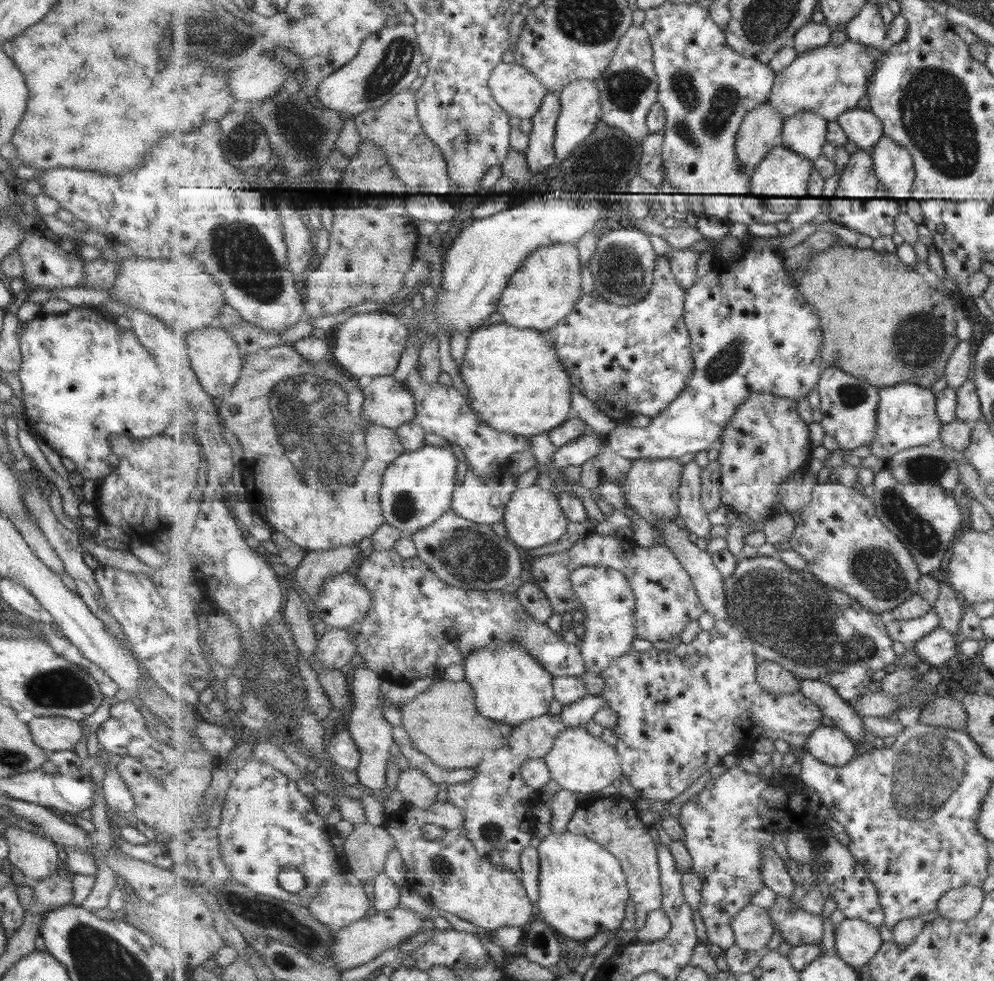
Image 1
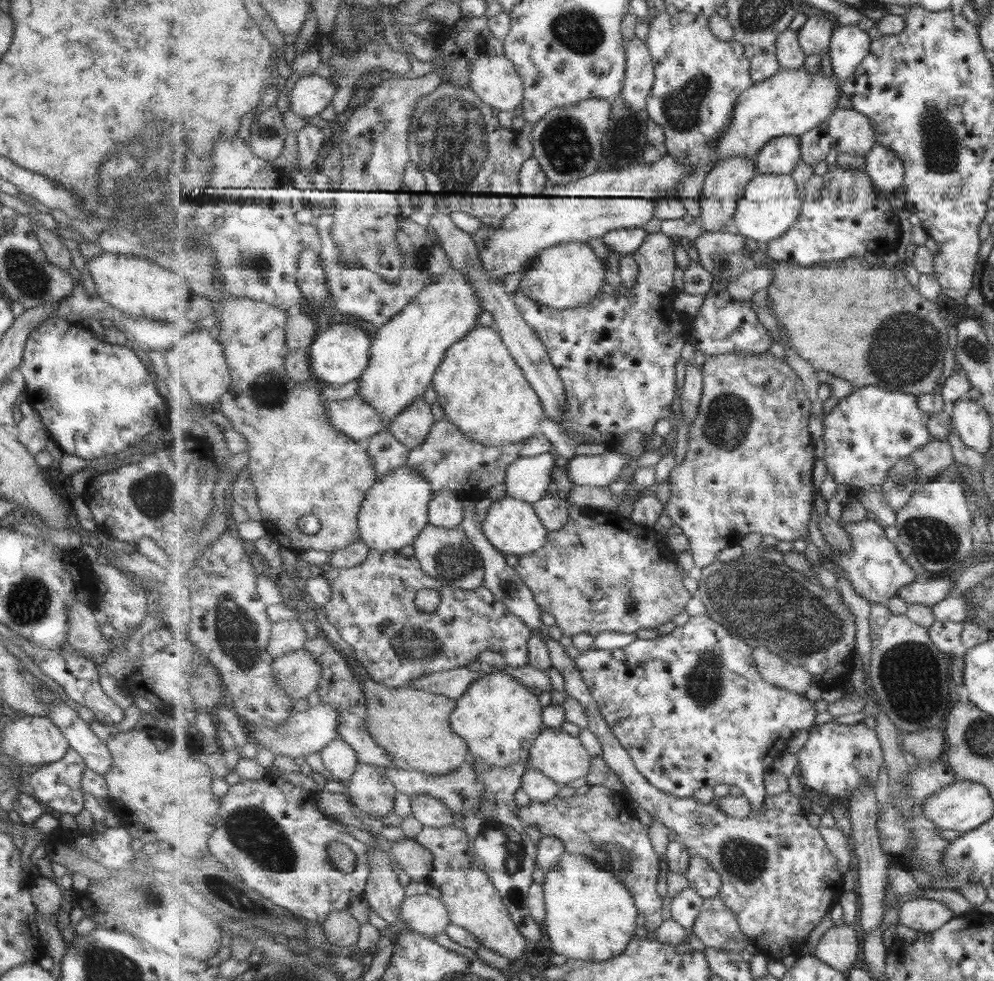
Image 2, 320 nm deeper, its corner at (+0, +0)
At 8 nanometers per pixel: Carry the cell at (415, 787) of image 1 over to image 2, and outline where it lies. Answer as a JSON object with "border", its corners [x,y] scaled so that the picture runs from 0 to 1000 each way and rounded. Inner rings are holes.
{"border":[[[434,810],[413,813],[414,830],[426,842],[448,844],[456,841],[456,830],[446,817]]]}

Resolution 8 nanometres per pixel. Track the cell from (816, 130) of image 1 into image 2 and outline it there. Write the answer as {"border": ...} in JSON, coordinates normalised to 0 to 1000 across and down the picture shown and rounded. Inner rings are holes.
{"border":[[[784,139],[775,143],[760,159],[761,170],[768,177],[795,178],[807,164],[804,139]]]}

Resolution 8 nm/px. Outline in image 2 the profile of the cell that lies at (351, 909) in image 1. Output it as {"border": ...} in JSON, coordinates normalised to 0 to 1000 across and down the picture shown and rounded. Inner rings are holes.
{"border":[[[350,927],[334,930],[325,946],[329,959],[339,963],[343,970],[349,970],[362,958],[363,942]]]}

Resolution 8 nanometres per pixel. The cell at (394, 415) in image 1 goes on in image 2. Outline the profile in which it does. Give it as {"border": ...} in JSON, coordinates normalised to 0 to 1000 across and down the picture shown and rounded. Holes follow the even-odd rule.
{"border":[[[361,402],[350,407],[331,408],[328,418],[334,433],[363,456],[369,455],[375,443],[391,438],[393,432]]]}

